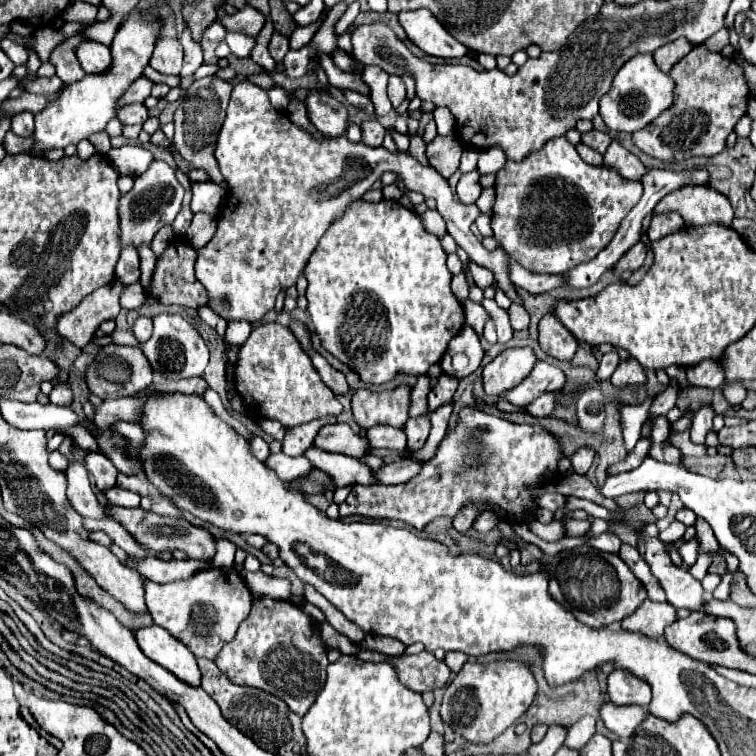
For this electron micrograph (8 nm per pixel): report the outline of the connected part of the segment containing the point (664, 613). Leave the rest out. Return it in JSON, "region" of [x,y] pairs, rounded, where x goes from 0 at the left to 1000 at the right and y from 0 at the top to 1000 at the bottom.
{"region":[[[854,792],[836,813],[823,821],[823,832],[841,835],[854,843],[876,843],[878,832],[894,821],[894,803],[886,798],[865,798]]]}

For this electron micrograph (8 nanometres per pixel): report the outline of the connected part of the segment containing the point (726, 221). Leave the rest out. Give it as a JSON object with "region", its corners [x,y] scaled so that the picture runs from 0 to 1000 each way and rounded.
{"region":[[[939,245],[905,247],[889,258],[881,258],[868,274],[865,284],[894,279],[907,298],[966,298],[971,290],[971,274],[960,258]]]}

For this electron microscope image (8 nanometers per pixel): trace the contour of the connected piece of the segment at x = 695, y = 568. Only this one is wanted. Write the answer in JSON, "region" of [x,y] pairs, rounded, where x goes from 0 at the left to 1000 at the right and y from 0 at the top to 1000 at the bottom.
{"region":[[[934,729],[934,731],[926,731],[923,734],[923,739],[921,739],[921,745],[915,747],[915,753],[913,753],[913,758],[915,758],[915,763],[918,766],[923,766],[923,769],[929,769],[931,763],[934,763],[934,758],[937,758],[937,750],[942,747],[939,742],[944,739],[944,729]]]}

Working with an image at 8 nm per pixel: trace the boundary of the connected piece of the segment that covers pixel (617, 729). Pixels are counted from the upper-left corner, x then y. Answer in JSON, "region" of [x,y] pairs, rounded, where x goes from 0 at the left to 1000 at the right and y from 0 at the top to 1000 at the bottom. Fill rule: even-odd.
{"region":[[[796,927],[796,933],[791,935],[791,946],[810,970],[815,970],[820,978],[831,978],[844,956],[849,956],[854,938],[841,933],[812,933],[810,927]]]}

